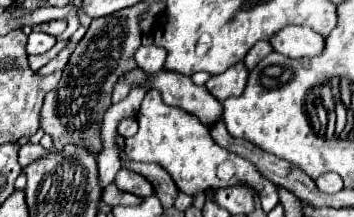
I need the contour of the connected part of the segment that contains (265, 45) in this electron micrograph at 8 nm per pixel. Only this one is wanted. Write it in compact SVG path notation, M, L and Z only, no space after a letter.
M258 41L258 43L248 51L248 55L244 57L244 65L246 65L246 69L252 71L252 69L256 67L256 63L258 63L260 59L264 59L270 51L272 51L272 45L270 45L268 41Z

